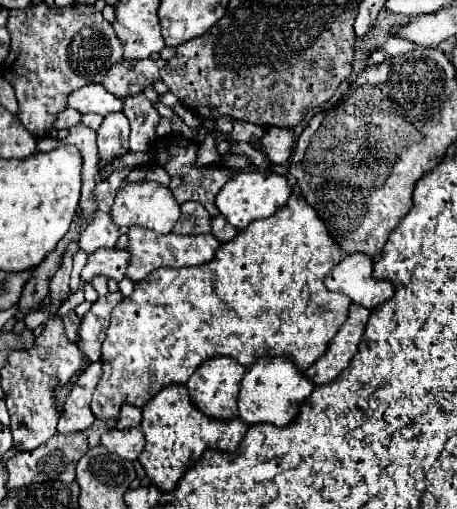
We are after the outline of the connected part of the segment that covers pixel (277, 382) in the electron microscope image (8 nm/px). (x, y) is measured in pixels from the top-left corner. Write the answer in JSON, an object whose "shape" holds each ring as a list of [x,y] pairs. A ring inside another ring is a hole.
{"shape":[[[262,358],[262,362],[254,362],[252,366],[248,366],[242,378],[242,388],[238,398],[240,418],[248,426],[260,422],[288,426],[296,418],[304,398],[308,398],[312,390],[314,390],[312,382],[308,382],[308,378],[304,378],[304,374],[300,374],[300,370],[292,366],[290,358]]]}

